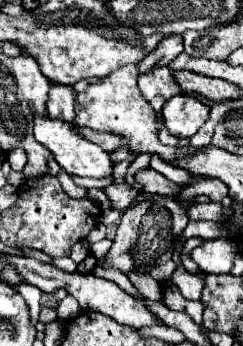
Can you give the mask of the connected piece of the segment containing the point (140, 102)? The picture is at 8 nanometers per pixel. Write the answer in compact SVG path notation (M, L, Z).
M125 64L113 74L101 78L97 84L91 84L85 92L75 94L75 126L83 128L93 128L99 132L117 132L127 138L129 150L139 148L141 152L155 154L163 160L175 160L181 156L191 156L197 152L197 148L171 148L163 146L155 134L155 110L151 104L141 96L141 90L137 86L137 66L135 64Z

